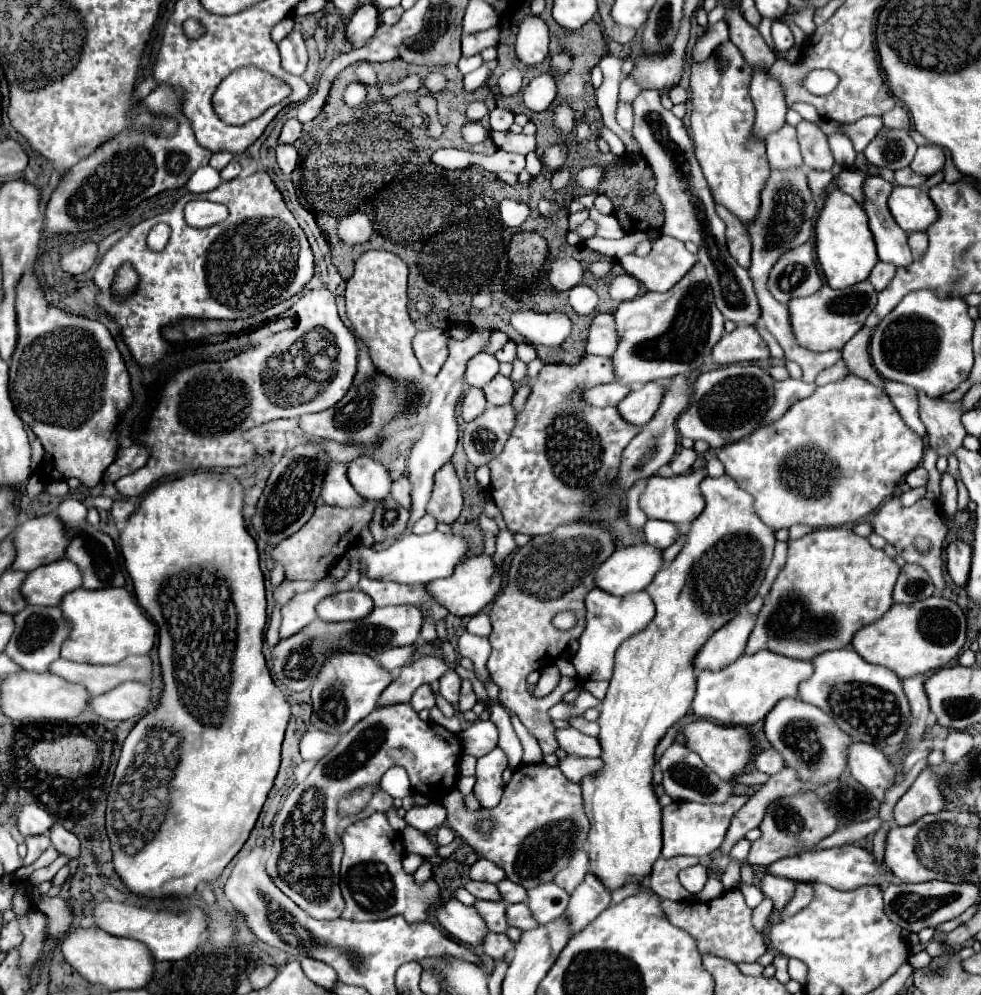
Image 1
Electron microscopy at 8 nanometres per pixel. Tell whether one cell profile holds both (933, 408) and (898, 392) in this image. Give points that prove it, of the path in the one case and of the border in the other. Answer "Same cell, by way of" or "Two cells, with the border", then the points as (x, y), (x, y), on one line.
Two cells, with the border (917, 390), (920, 419), (922, 420), (922, 423), (924, 423), (924, 425), (926, 426), (927, 431), (926, 439)

